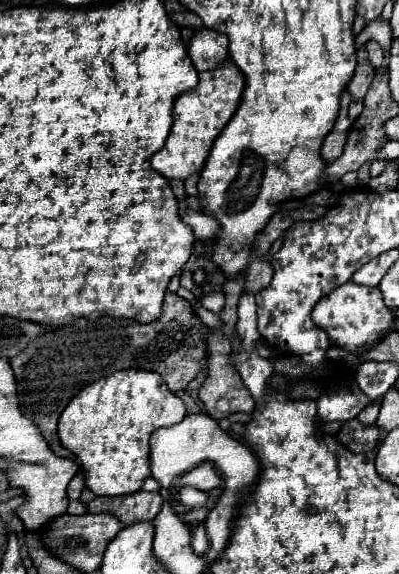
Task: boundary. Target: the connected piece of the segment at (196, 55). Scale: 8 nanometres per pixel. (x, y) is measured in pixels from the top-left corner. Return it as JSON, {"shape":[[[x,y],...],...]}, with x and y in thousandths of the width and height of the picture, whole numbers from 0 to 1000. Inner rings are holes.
{"shape":[[[516,47],[491,51],[471,75],[471,96],[501,127],[526,124],[571,103],[571,64]]]}

